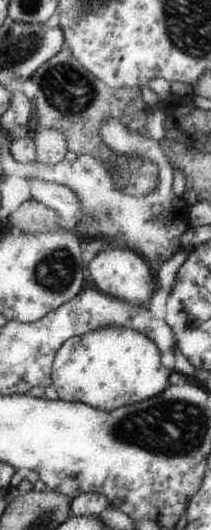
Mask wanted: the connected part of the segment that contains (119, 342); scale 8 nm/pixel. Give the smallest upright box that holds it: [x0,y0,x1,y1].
[52,325,170,411]

